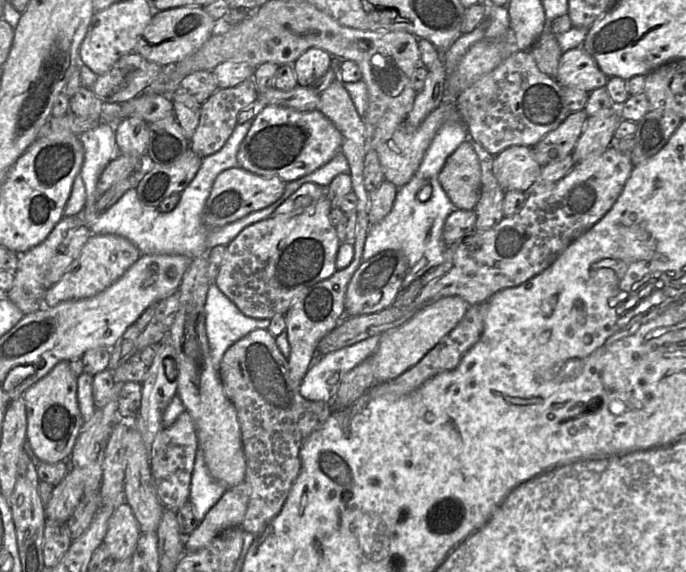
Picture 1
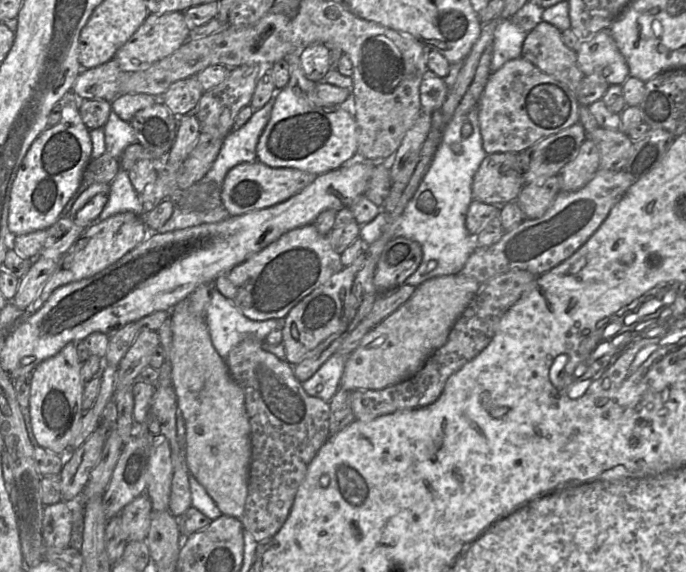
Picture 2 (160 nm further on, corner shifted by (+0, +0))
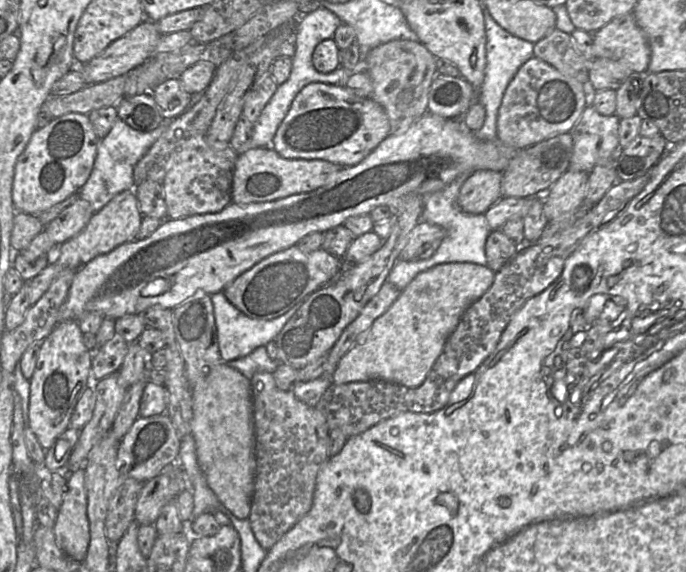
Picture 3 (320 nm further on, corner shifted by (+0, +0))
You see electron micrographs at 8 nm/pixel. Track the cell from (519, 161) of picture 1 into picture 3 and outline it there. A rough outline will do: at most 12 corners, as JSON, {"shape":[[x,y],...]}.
{"shape":[[477,170],[458,205],[484,214],[502,197],[502,172]]}

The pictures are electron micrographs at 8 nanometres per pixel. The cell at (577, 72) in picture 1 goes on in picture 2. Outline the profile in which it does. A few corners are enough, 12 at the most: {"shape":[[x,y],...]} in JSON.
{"shape":[[609,28],[581,40],[584,76],[622,85],[629,67]]}

